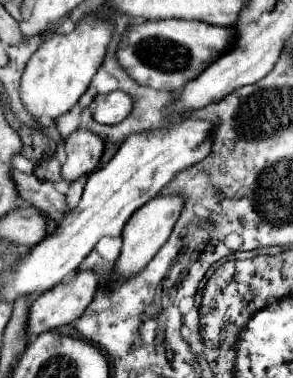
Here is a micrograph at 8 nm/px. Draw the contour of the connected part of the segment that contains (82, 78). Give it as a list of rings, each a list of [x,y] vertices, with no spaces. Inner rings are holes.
[[[95,19],[93,23],[79,21],[73,33],[69,35],[53,33],[31,55],[25,73],[21,77],[19,93],[25,109],[37,121],[55,121],[57,117],[69,113],[77,105],[79,97],[87,91],[93,75],[103,63],[107,43],[111,41],[111,31],[113,31],[113,23],[109,21],[101,21],[101,19]]]

